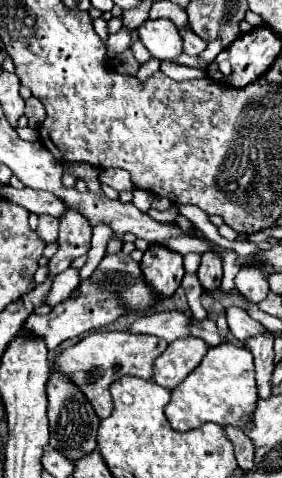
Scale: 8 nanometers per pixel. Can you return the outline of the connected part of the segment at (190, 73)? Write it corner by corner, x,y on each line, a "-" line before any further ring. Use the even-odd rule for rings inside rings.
163,61
163,63
161,63
161,71
163,71
165,75
169,75
169,77
175,77
177,81
205,77
205,71
203,71
203,69
195,69
195,67
183,67
183,65
177,65
177,63
171,63
171,61

